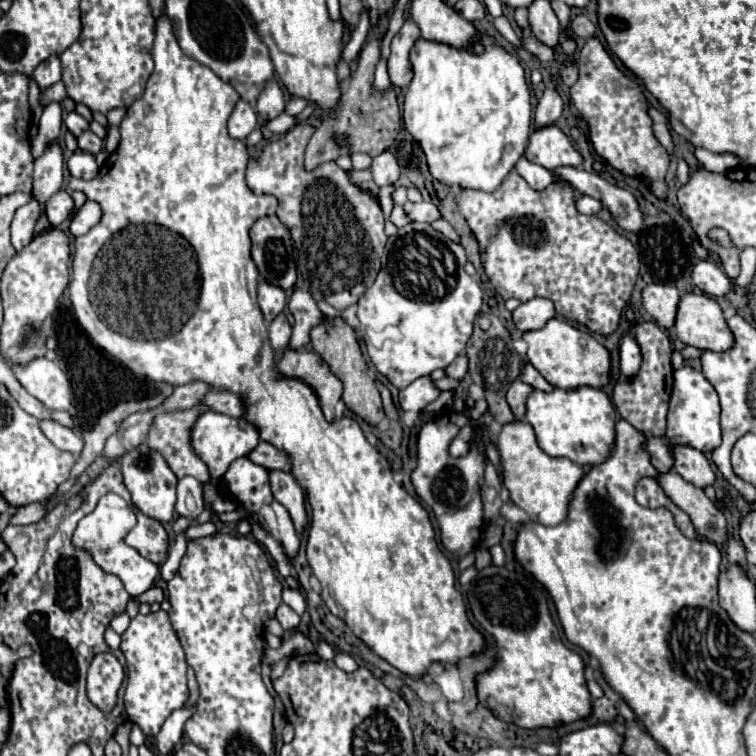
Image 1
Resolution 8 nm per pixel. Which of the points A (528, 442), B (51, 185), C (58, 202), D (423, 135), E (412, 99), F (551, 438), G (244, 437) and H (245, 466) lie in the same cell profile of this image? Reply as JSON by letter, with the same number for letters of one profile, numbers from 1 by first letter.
{"A":1,"B":2,"C":3,"D":4,"E":4,"F":5,"G":6,"H":7}

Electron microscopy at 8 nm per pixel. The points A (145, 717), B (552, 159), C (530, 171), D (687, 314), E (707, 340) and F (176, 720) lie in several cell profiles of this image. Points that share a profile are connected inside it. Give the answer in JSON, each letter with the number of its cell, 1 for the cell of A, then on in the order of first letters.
{"A":1,"B":2,"C":3,"D":4,"E":4,"F":5}

